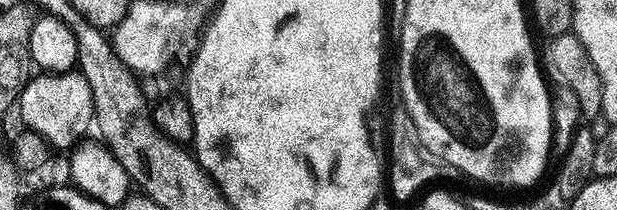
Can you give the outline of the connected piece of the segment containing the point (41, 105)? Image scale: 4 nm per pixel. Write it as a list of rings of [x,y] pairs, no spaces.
[[[79,71],[41,72],[33,76],[24,84],[24,89],[19,95],[19,109],[20,117],[25,121],[23,124],[42,135],[53,150],[71,150],[81,140],[82,135],[88,133],[86,131],[94,121],[90,83],[86,83],[83,73]]]

